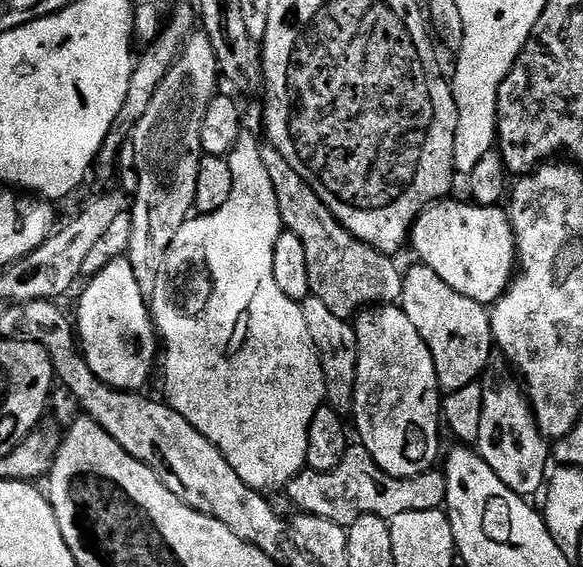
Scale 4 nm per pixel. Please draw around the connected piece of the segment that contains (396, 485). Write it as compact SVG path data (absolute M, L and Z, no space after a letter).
M349 443L342 462L329 472L305 470L299 472L286 486L286 495L301 513L326 518L335 524L350 525L363 516L380 516L391 522L398 514L414 510L434 510L445 507L446 476L443 471L424 472L421 476L401 478L386 474L370 458L364 445Z

